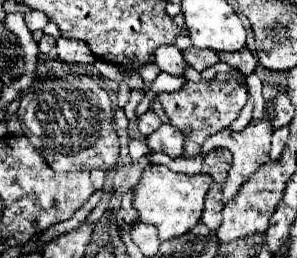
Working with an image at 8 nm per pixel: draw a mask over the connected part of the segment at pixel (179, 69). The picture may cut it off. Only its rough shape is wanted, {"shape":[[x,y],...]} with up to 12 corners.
{"shape":[[175,45],[155,51],[155,63],[173,77],[185,77],[187,61]]}

